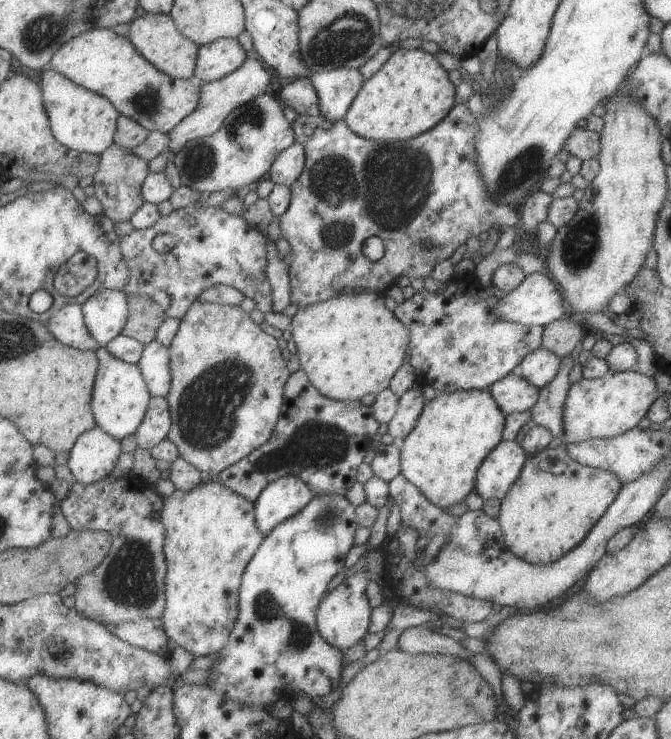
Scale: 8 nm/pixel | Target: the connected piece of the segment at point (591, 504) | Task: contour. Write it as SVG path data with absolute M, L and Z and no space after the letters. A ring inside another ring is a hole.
M553 437L550 444L541 451L527 455L517 481L500 500L497 519L501 526L505 548L528 564L547 565L556 562L569 550L579 545L605 513L605 510L613 503L621 489L621 480L615 474L611 474L609 470L590 468L571 461L565 452L564 444L565 442L561 442L561 439ZM557 462L563 464L565 469L560 474L552 474L551 466L555 466Z

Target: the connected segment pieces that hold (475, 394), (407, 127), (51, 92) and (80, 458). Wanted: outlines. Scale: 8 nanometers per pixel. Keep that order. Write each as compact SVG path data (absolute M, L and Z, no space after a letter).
M487 389L457 390L449 394L436 395L433 400L425 401L415 427L402 442L398 443L400 474L407 482L411 482L430 504L439 509L447 509L463 502L469 493L474 492L477 468L502 440L505 420L503 412L497 408Z
M396 48L383 66L371 78L364 80L363 88L349 106L343 121L348 124L355 135L371 141L405 141L430 130L445 118L448 111L454 106L454 87L448 80L447 72L431 54L421 49Z
M53 66L45 69L41 78L44 103L57 140L68 148L99 156L116 143L117 125L121 114L110 98L78 85L67 75L53 69Z
M97 426L81 434L70 452L68 467L76 481L89 485L108 478L121 453L122 441Z

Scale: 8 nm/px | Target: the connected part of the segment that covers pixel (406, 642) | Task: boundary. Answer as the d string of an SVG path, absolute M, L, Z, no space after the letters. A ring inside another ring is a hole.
M423 625L402 630L397 640L397 649L411 655L441 654L460 659L466 658L465 655L470 653L461 642L455 642L453 638L431 632Z

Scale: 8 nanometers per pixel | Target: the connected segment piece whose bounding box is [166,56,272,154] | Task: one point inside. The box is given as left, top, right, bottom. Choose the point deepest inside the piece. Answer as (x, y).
(219, 98)

